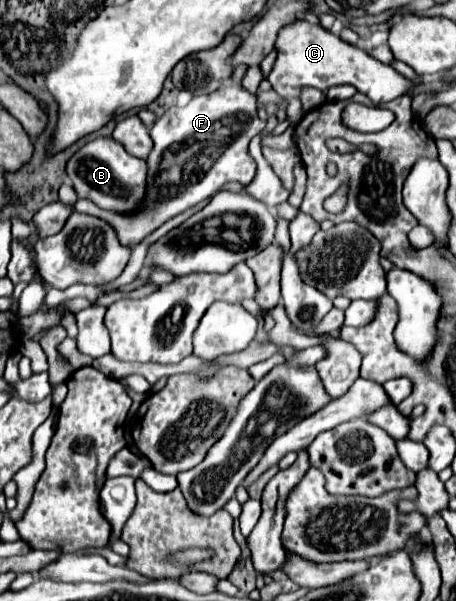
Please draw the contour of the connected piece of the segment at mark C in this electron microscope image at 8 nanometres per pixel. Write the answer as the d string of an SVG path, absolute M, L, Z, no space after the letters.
M297 19L285 25L277 35L275 51L277 51L277 59L267 79L271 87L287 103L287 109L285 109L287 120L279 122L268 136L280 135L290 125L295 127L303 119L305 111L301 107L301 91L305 87L327 91L329 87L335 87L335 85L353 85L359 93L365 93L373 103L387 103L393 97L399 97L413 87L413 83L407 81L403 75L399 75L393 67L383 65L381 61L371 57L367 51L355 45L349 45L339 35L333 35L321 25L311 25L307 19Z

